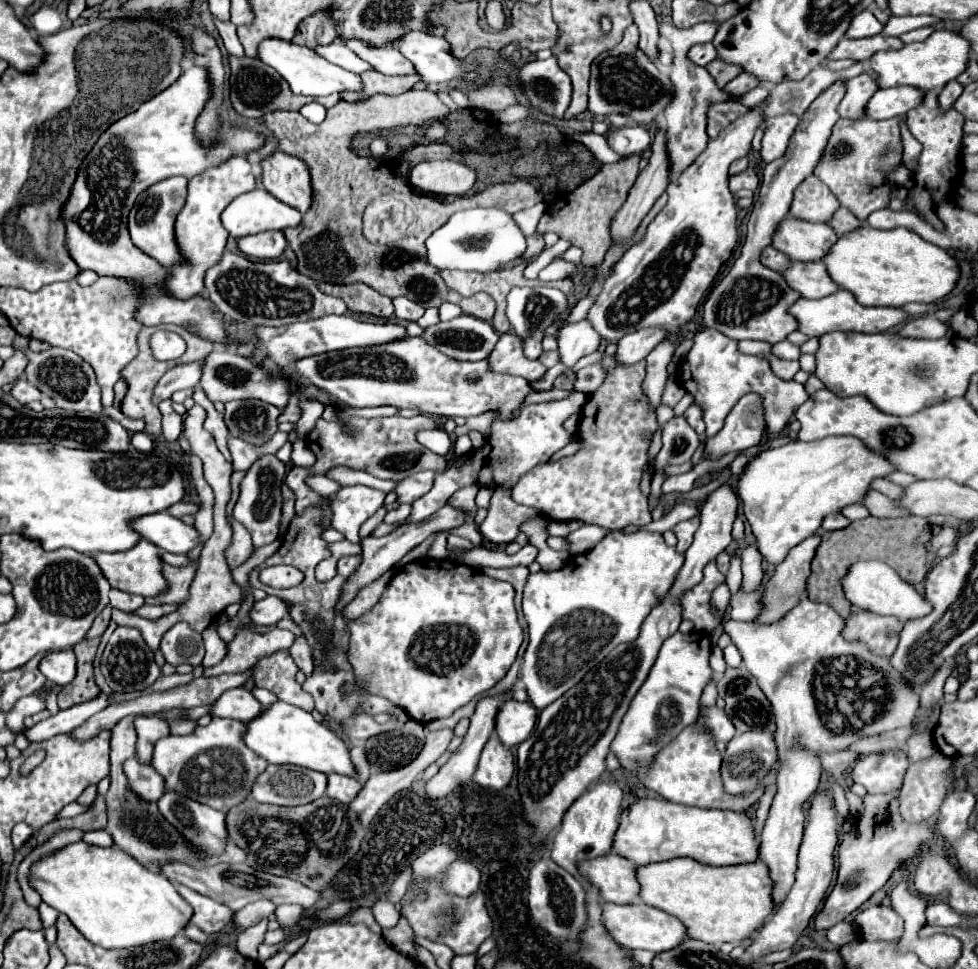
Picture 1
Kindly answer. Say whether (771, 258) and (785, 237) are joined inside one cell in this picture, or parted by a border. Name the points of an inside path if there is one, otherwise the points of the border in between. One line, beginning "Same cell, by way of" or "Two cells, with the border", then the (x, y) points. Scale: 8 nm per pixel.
Two cells, with the border (772, 245), (774, 248), (776, 248), (776, 250), (780, 250), (780, 252), (787, 254), (793, 261)

